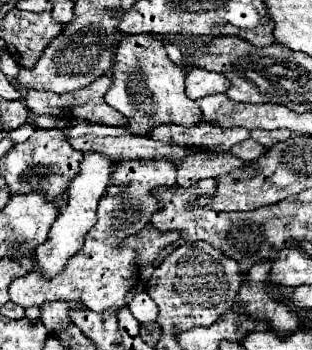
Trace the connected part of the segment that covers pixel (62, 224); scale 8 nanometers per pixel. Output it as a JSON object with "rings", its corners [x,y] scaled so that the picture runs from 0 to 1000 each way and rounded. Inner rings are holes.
{"rings":[[[272,434],[272,451],[260,457],[260,486],[253,486],[253,503],[228,520],[221,531],[221,560],[215,560],[215,583],[202,594],[202,606],[189,611],[189,623],[170,634],[163,646],[163,663],[151,674],[151,691],[125,697],[112,709],[112,726],[119,726],[119,749],[125,749],[125,766],[131,777],[163,794],[176,789],[183,777],[202,771],[215,737],[228,737],[240,720],[260,714],[266,703],[266,680],[272,669],[292,657],[292,646],[304,640],[304,600],[311,600],[311,577],[324,571],[330,549],[337,549],[337,531],[343,531],[343,514],[349,514],[349,486],[356,474],[356,457],[330,440],[311,440],[311,434]]]}

